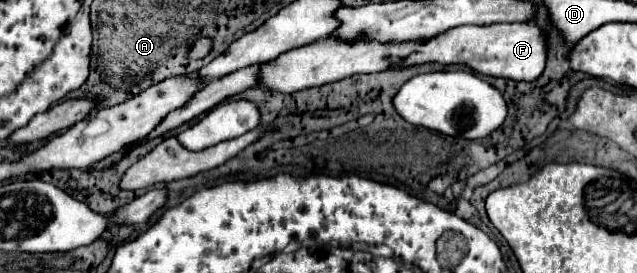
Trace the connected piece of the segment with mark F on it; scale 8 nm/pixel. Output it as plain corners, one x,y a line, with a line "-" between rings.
493,23
493,25
463,25
449,29
423,45
415,47
403,61
393,59
395,69
407,69
423,63
467,65
471,71
491,77
507,77
513,81
533,81
545,69
545,41
541,29
529,23

